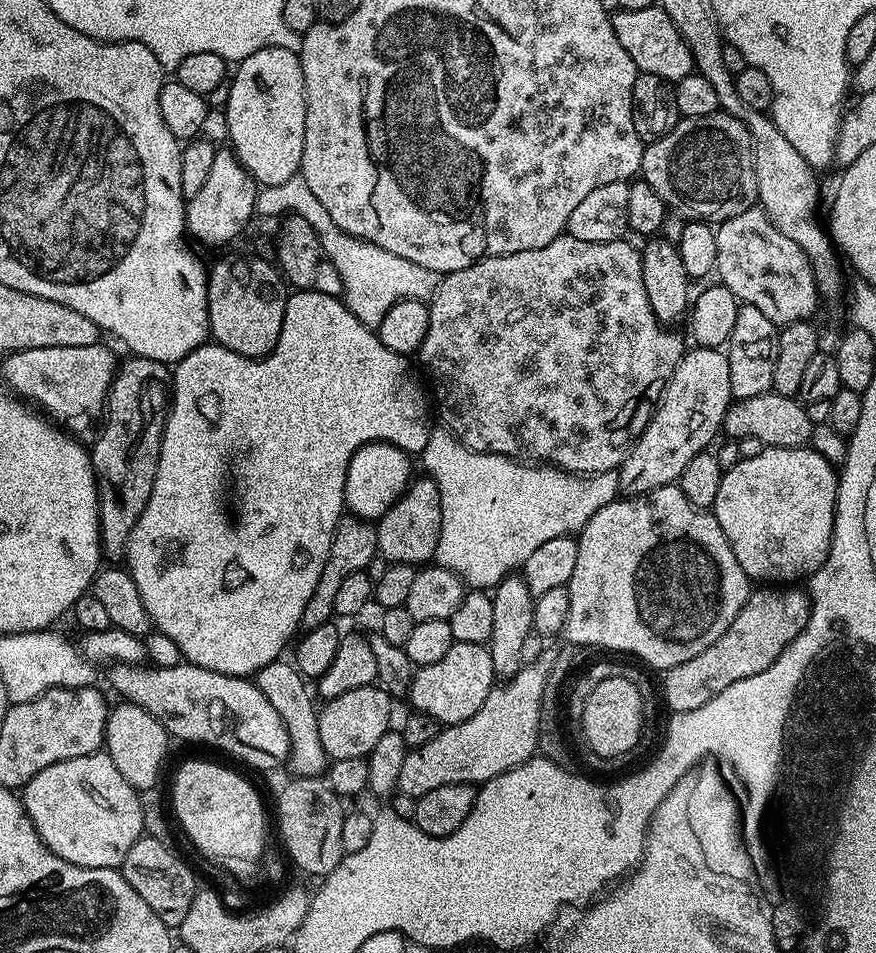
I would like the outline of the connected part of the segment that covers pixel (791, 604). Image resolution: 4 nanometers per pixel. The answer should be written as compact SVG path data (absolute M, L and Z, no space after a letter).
M760 586L749 595L738 618L730 622L726 634L714 642L714 646L706 646L698 658L690 658L690 662L682 662L682 666L674 666L663 673L664 700L668 703L667 711L689 712L698 710L698 706L706 706L710 698L722 694L726 686L734 686L734 682L752 680L754 674L762 674L786 650L799 632L804 631L808 621L810 600L796 586Z

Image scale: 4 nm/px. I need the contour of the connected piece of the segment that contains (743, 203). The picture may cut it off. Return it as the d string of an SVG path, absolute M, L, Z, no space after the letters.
M723 110L710 114L706 118L681 118L674 126L674 130L670 130L670 134L651 141L645 147L644 157L640 163L639 175L652 187L654 194L658 194L658 198L662 198L664 205L671 209L671 211L677 212L679 216L683 216L685 221L723 222L734 218L738 214L742 214L748 208L753 207L758 200L756 194L756 165L752 163L752 139L748 133L748 127L738 118L729 116Z

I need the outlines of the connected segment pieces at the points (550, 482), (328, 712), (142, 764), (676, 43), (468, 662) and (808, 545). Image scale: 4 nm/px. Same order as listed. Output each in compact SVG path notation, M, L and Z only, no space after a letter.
M443 426L433 427L432 432L428 435L428 441L422 453L424 464L429 468L431 479L436 481L438 492L440 494L440 505L442 506L442 530L438 538L438 546L434 557L435 563L442 568L449 568L454 574L458 574L465 585L472 590L492 590L496 585L509 575L514 569L523 566L526 558L530 558L530 554L534 554L534 550L538 550L538 546L550 542L550 538L558 538L559 536L572 536L579 533L580 529L586 526L586 522L590 522L590 518L594 514L598 514L598 510L602 510L602 506L606 506L611 500L617 499L620 492L620 473L613 470L610 472L600 472L597 476L577 476L569 474L567 471L561 470L555 466L533 466L528 462L513 460L511 456L500 456L496 451L491 452L475 452L472 448L467 448L460 440L457 440L447 428Z
M376 684L360 686L358 690L346 690L338 698L327 701L319 711L318 736L325 754L332 760L342 758L365 759L378 746L382 734L390 731L393 697Z
M120 702L120 705L113 707L108 713L106 730L104 731L104 748L108 757L118 766L118 771L130 786L137 790L156 788L156 779L160 776L160 767L168 756L168 743L170 737L158 722L142 706L129 702Z
M653 6L642 10L626 10L620 8L611 13L612 29L618 36L618 42L622 42L626 54L634 58L637 69L640 72L649 72L655 76L661 76L663 80L675 82L693 75L694 65L692 55L678 32L678 26L670 22L670 14L666 14L663 8Z
M454 642L440 661L415 669L412 683L408 685L406 700L416 707L413 709L419 715L429 716L437 725L457 724L478 714L482 702L486 702L497 680L494 662L485 645Z
M811 446L802 448L770 448L765 447L764 451L754 458L741 459L733 468L725 471L722 482L718 486L718 498L714 498L710 509L716 517L718 526L722 526L722 534L730 542L734 550L734 558L738 558L738 566L748 575L752 582L800 582L803 578L811 578L815 572L828 561L830 546L832 545L832 531L834 530L834 518L836 517L836 486L838 483L838 472L829 460L822 454L818 454Z

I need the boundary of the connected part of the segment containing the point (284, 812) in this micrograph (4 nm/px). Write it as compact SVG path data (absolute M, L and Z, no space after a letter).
M323 779L290 780L276 800L276 820L280 823L280 836L284 839L283 851L287 859L291 863L293 860L302 871L317 878L329 876L346 855L342 850L345 809L340 808L341 797L329 790Z

